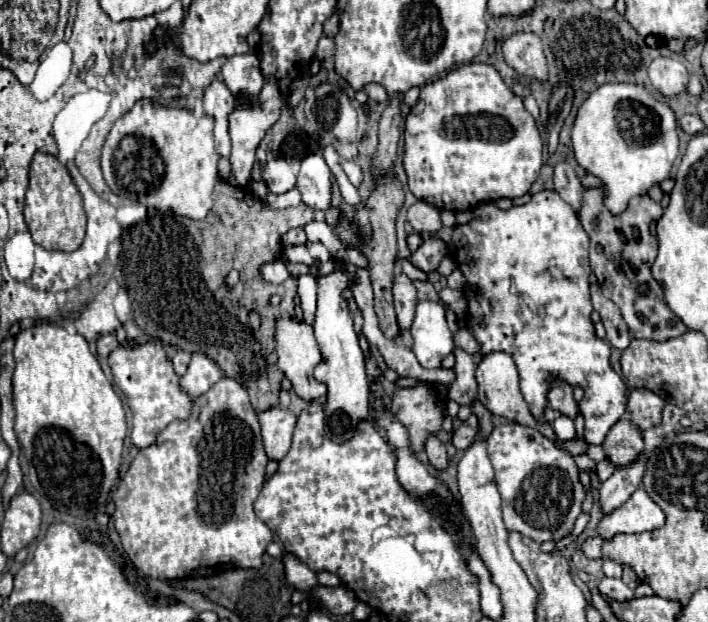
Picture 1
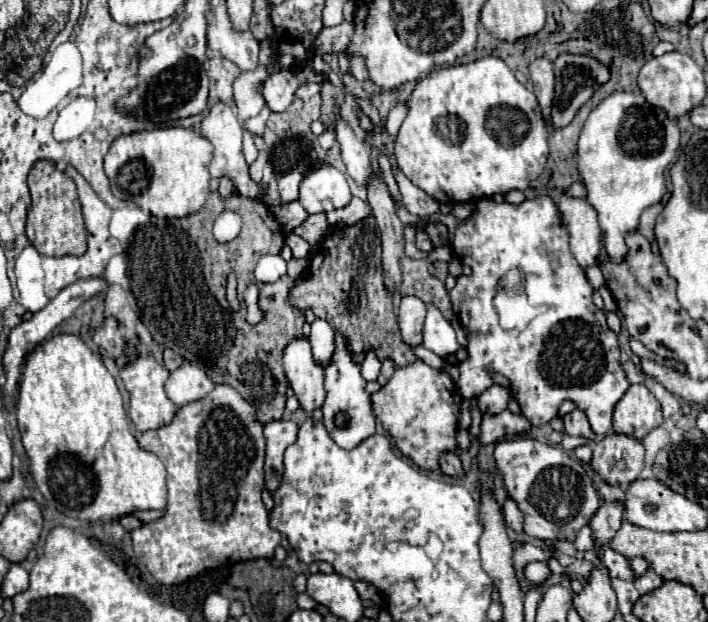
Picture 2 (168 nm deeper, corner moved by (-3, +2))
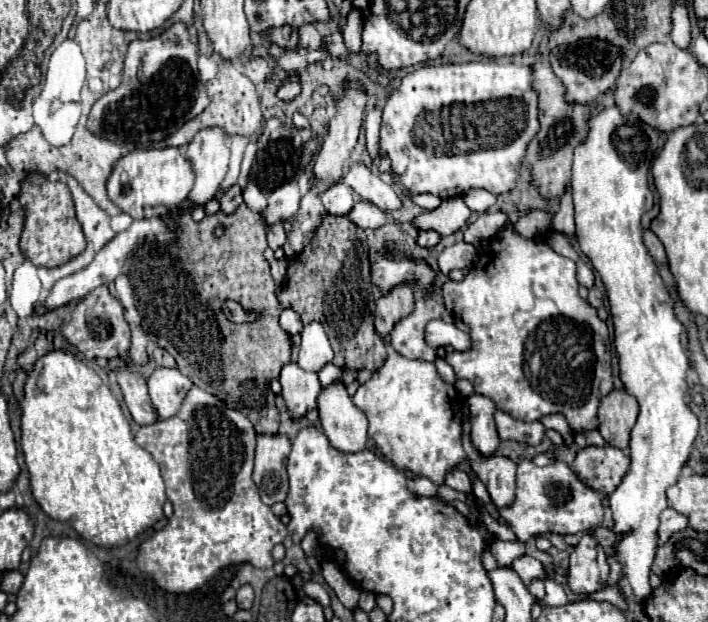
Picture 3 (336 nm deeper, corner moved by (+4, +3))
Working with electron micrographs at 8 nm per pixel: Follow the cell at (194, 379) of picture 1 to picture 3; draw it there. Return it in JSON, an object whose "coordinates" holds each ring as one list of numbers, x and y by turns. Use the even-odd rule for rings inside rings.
{"coordinates":[[156,368,148,378,150,398,162,420,174,416,180,410,188,388,192,388,192,380,178,368]]}

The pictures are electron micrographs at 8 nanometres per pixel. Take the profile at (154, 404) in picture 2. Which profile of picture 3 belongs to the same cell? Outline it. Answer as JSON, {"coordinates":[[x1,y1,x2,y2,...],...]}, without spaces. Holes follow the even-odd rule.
{"coordinates":[[124,368,124,370,116,372,116,382,122,390,124,404,130,410,132,420,138,426,156,424,158,416,156,416,156,410,152,408,152,402,150,402,150,396,148,396,146,378,140,372]]}

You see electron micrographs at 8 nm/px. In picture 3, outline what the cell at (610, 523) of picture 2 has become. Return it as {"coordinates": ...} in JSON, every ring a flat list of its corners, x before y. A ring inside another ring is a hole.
{"coordinates":[[588,530,570,556,568,586,578,596,590,596,606,586,608,572,606,550,592,536,592,530]]}

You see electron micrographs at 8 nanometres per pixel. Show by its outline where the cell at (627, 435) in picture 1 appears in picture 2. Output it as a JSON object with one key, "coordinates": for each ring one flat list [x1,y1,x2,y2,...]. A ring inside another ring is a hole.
{"coordinates":[[611,433,593,443,589,465,605,483,625,489,639,477,645,465,645,449,633,437]]}

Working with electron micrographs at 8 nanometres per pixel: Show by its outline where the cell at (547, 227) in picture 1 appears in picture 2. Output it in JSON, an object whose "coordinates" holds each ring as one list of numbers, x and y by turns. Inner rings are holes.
{"coordinates":[[535,197,521,205,481,199,475,205,475,213,459,225,453,251,463,265,473,269,469,277,457,277,457,285,449,291,453,311,467,313,463,321,469,331,469,357,459,363,457,387,461,395,465,399,481,395,495,383,491,377,495,371,511,381,521,415,535,427,557,417,563,401,573,401,589,417,591,429,597,435,609,435,615,403,629,389,629,381,619,365,617,335,609,329,605,311,597,309,591,301,593,287,587,283,581,265,571,257,567,229,559,221,557,205,549,197]]}

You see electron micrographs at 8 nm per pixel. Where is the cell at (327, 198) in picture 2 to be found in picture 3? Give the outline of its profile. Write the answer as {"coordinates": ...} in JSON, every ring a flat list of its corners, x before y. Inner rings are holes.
{"coordinates":[[336,182,328,190,320,192,320,202,324,204,328,214,336,214,336,216,346,216,354,206,352,190,344,182]]}

